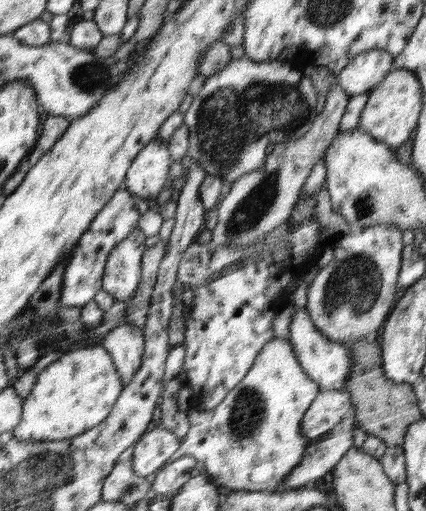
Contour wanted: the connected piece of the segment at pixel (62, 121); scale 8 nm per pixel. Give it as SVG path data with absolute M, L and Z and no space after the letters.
M49 115L44 124L43 136L39 138L39 144L35 149L35 154L23 162L23 170L16 174L21 180L25 180L31 169L63 138L63 135L71 128L71 118L68 116Z

